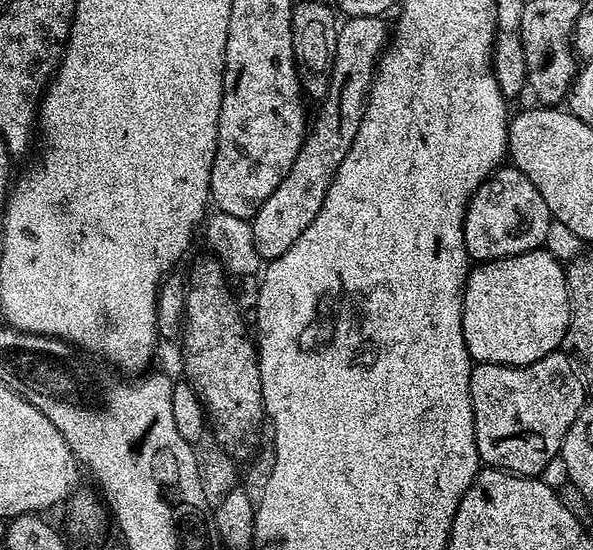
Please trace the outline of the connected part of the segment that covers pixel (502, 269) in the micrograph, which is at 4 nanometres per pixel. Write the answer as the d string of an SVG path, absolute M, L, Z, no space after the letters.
M539 249L513 255L507 259L482 261L471 266L466 277L466 287L462 291L462 324L464 325L464 345L468 345L468 353L474 363L495 363L509 367L523 367L532 361L540 361L540 357L548 357L563 346L566 331L570 327L570 291L566 287L566 273L563 264L547 250Z

